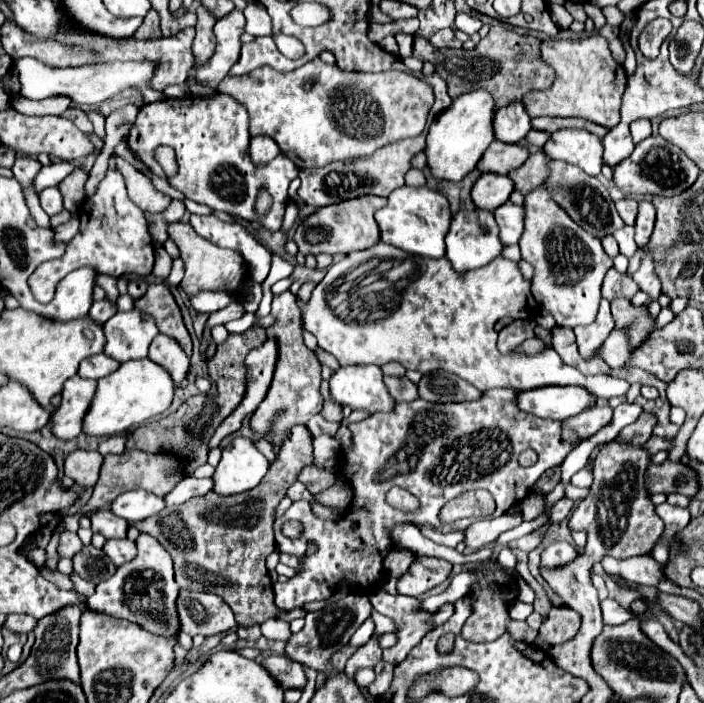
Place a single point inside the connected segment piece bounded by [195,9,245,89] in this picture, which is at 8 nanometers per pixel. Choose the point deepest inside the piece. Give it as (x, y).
(228, 30)

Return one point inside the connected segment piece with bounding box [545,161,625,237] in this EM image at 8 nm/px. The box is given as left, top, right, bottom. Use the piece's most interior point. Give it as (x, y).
(586, 199)

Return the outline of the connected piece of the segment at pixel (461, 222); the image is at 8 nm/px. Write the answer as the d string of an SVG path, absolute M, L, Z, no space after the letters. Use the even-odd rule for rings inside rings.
M461 209L459 213L455 213L451 219L451 227L445 237L445 243L447 243L445 257L451 261L453 269L461 271L461 273L479 269L479 267L491 263L503 251L503 245L499 239L499 227L493 217L493 211L485 211L485 209L473 209L473 211Z

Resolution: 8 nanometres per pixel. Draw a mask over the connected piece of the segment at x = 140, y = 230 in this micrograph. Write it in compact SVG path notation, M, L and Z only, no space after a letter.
M109 169L105 179L99 183L97 191L83 201L79 209L81 231L67 243L67 251L61 259L43 263L29 277L29 287L37 301L46 304L54 297L58 282L73 269L89 265L97 273L107 273L119 277L123 273L149 275L153 269L153 239L149 233L149 223L145 213L129 199L125 181L119 169Z

